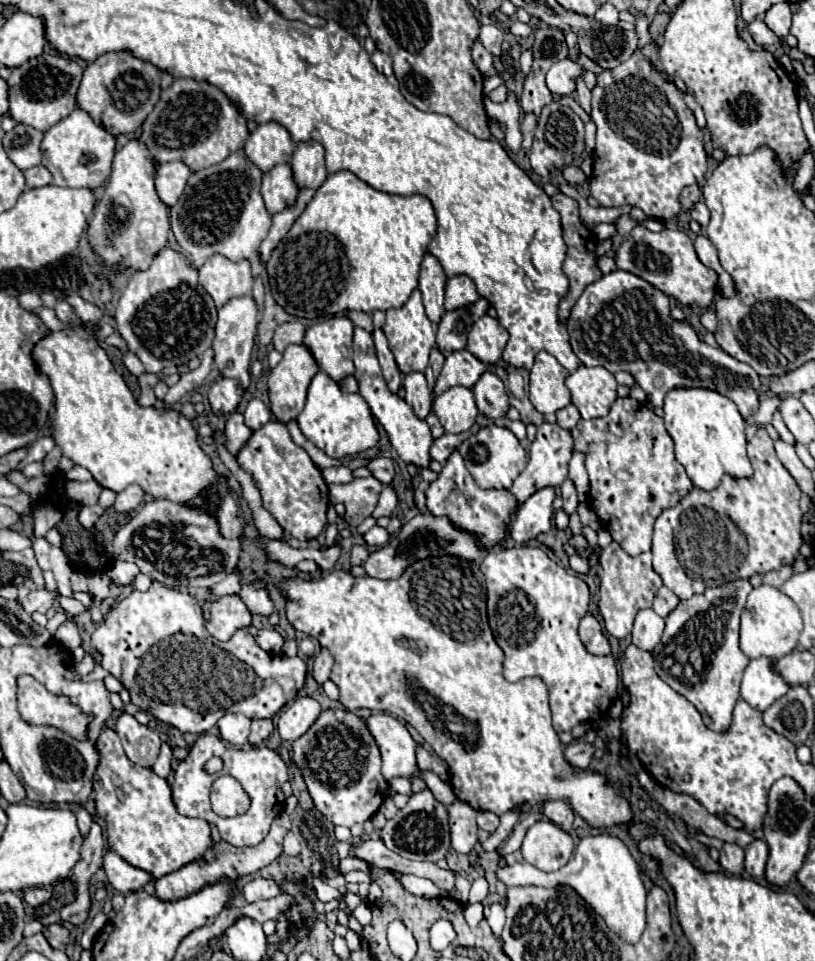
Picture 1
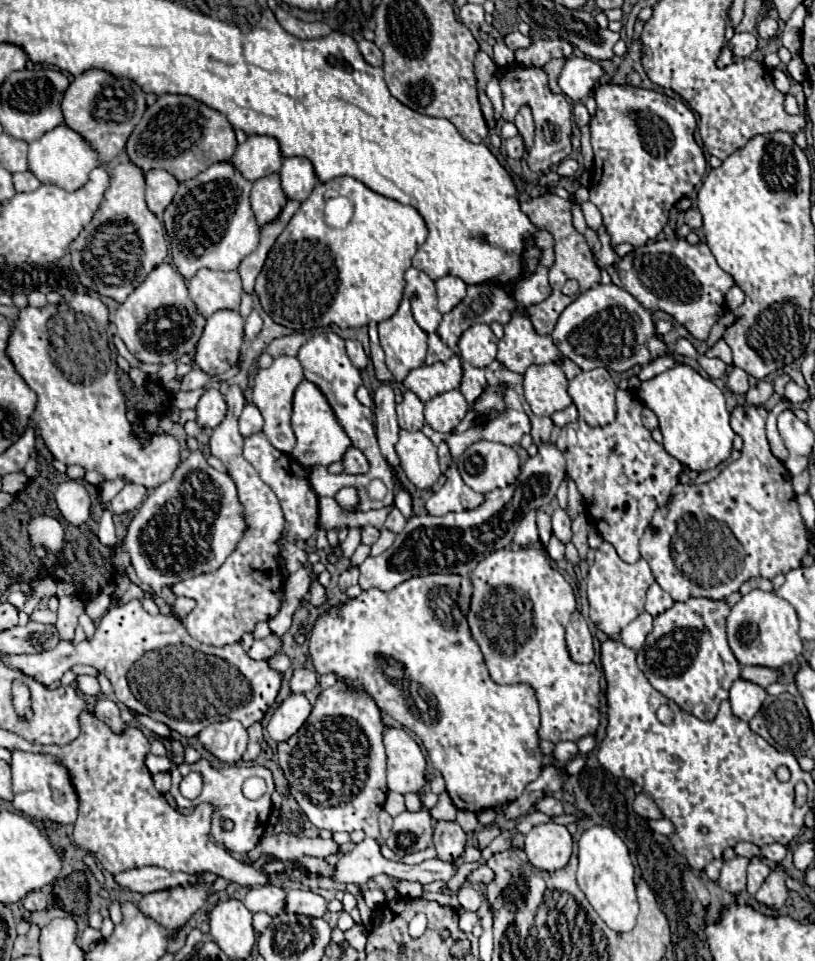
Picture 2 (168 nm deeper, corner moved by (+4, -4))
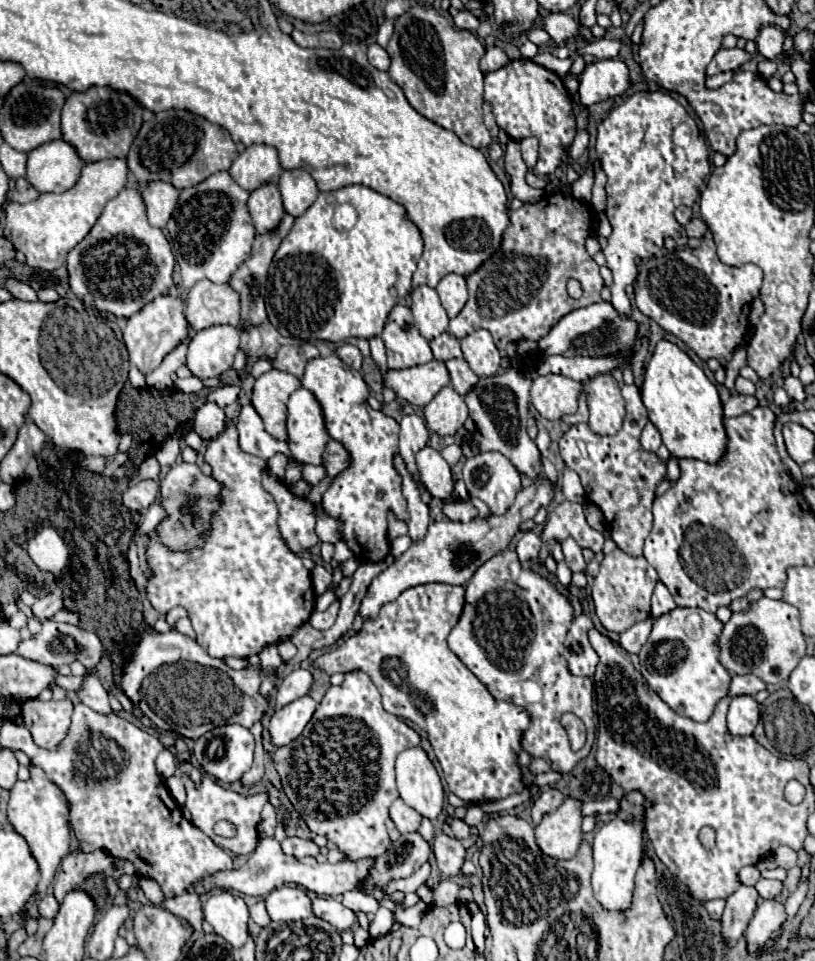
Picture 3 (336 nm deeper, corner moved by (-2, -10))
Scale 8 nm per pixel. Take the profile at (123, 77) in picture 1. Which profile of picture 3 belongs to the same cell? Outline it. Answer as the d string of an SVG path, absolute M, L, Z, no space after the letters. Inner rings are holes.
M90 87L86 91L74 91L62 109L62 137L72 143L86 163L104 161L112 157L126 159L128 149L140 131L142 107L140 103L112 87Z

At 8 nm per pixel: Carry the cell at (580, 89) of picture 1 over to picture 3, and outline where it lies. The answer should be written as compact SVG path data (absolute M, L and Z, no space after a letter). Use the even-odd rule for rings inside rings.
M586 129L578 131L578 133L576 133L576 139L574 139L572 147L570 147L570 157L580 157L580 155L586 151L588 141L590 141L590 133L588 133Z

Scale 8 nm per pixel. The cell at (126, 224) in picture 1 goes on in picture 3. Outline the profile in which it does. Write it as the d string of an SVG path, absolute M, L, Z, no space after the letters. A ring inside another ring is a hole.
M124 187L114 199L110 199L92 227L92 231L68 253L68 275L70 275L70 289L78 299L84 301L86 307L96 307L102 313L112 313L116 317L130 317L142 309L144 303L152 301L156 295L168 293L172 287L172 269L174 269L174 255L170 243L162 229L152 227L146 217L146 205L140 193L132 187Z

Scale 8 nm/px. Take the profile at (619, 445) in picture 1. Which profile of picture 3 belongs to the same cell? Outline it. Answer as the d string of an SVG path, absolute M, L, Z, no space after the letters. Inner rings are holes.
M622 385L622 397L626 401L626 417L624 427L616 435L596 435L586 423L572 425L560 439L560 455L566 467L578 473L586 499L604 513L608 531L618 549L632 557L640 557L644 539L652 529L656 487L666 479L666 463L640 445L640 433L648 423L648 411L640 399L640 389L636 385Z

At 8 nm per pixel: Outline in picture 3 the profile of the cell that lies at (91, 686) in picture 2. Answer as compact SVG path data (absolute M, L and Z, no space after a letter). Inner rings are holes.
M58 677L58 681L54 682L54 685L50 686L51 690L54 690L57 687L64 687L64 689L68 689L68 691L80 691L80 685L84 683L84 677Z

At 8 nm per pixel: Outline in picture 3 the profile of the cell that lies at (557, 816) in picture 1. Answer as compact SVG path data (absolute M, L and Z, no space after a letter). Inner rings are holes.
M544 787L540 791L540 795L538 795L538 799L534 801L534 807L532 807L534 823L538 825L542 821L542 817L544 817L544 813L554 813L562 803L564 803L564 795L558 789Z

